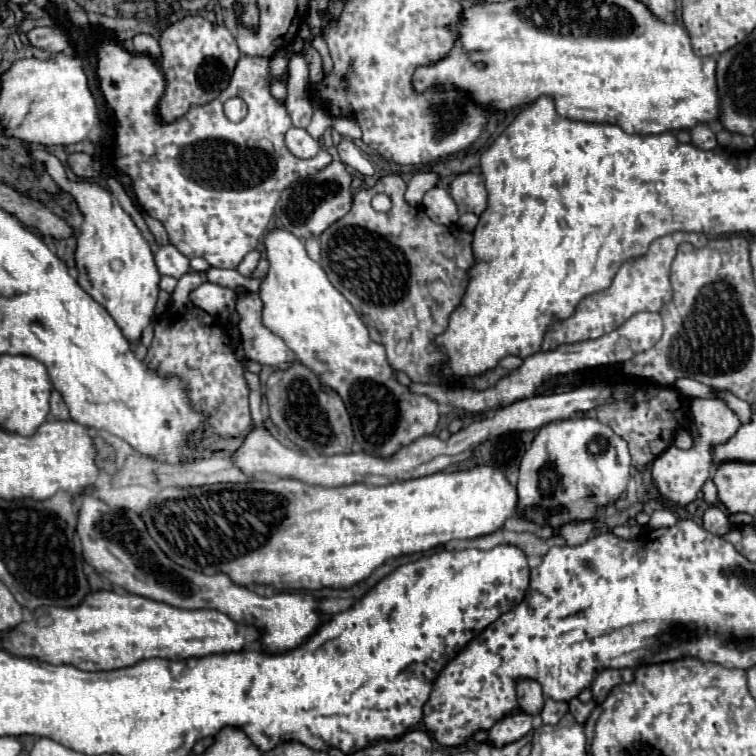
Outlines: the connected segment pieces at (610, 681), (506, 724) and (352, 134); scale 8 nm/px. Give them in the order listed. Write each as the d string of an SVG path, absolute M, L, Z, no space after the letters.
M605 668L597 674L597 678L591 682L591 692L593 692L593 700L597 704L601 704L607 694L611 692L613 686L625 682L625 670L615 670L615 668Z
M521 712L517 716L507 716L489 730L489 736L485 742L491 748L503 748L511 742L521 740L531 728L533 728L533 716L529 716L525 712Z
M332 118L333 128L343 137L361 139L362 131L357 122L352 118Z

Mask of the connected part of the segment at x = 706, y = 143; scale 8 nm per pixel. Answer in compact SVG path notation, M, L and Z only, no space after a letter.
M697 124L691 130L691 138L693 138L693 144L701 150L715 150L719 146L717 138L715 138L715 132L707 124Z

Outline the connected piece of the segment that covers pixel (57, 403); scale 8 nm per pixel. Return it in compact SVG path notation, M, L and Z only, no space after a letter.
M57 390L51 392L51 416L55 420L63 420L63 422L69 420L69 410L67 410L67 406L65 406L65 402Z

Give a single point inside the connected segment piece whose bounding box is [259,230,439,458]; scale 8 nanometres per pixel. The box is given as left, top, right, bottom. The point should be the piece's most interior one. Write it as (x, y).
(300, 305)

